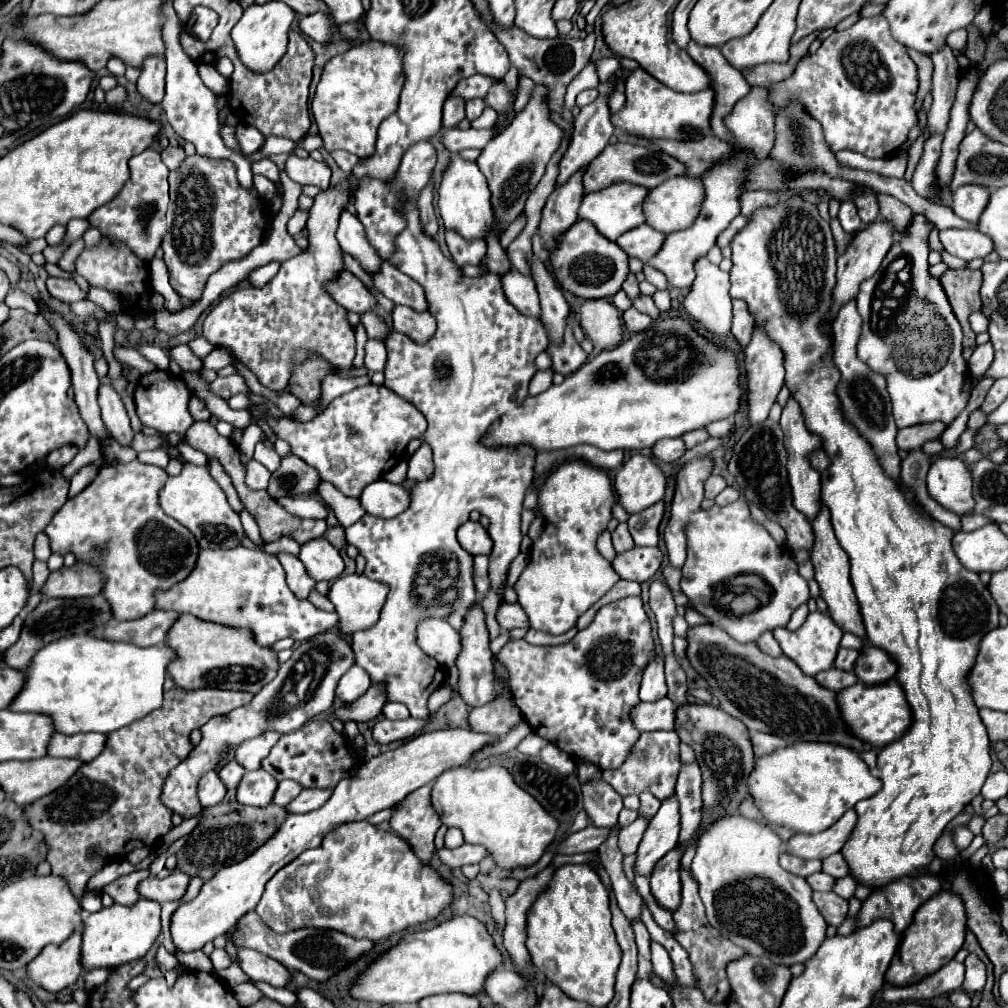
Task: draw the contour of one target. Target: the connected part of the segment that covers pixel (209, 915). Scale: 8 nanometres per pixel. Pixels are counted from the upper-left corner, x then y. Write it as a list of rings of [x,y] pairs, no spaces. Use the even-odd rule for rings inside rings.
[[[468,728],[436,730],[436,732],[420,734],[396,750],[384,752],[364,762],[354,776],[344,778],[334,788],[332,796],[322,808],[308,812],[308,814],[290,814],[284,820],[284,826],[280,826],[280,830],[276,830],[276,834],[268,842],[264,842],[264,846],[260,846],[256,854],[244,858],[244,862],[224,866],[224,870],[218,870],[216,876],[204,882],[200,888],[200,894],[192,902],[182,904],[172,916],[170,932],[174,938],[176,950],[182,950],[182,952],[200,950],[206,942],[214,940],[216,936],[226,934],[232,926],[236,926],[236,922],[246,912],[256,908],[256,902],[260,900],[266,882],[280,868],[290,864],[304,850],[320,846],[322,838],[336,826],[346,824],[346,822],[356,822],[356,820],[368,820],[378,810],[398,804],[410,792],[418,790],[424,784],[434,782],[442,772],[464,766],[466,762],[472,760],[476,752],[484,750],[494,740],[496,736],[492,734],[480,734]]]

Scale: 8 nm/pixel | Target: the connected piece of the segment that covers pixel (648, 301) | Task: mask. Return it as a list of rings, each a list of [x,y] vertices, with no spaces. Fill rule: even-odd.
[[[638,296],[638,298],[634,300],[634,308],[640,310],[640,312],[644,312],[644,314],[648,314],[648,316],[654,318],[654,320],[660,318],[660,310],[656,308],[656,304],[654,304],[654,300],[652,300],[650,296]]]

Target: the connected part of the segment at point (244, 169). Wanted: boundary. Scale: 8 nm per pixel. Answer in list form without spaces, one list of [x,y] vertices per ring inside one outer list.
[[[166,2],[162,6],[166,24],[164,24],[164,42],[166,42],[166,62],[168,62],[168,74],[166,74],[166,96],[162,100],[162,108],[166,112],[166,118],[170,126],[176,130],[176,134],[196,146],[198,154],[210,156],[210,158],[226,158],[236,164],[238,168],[238,180],[244,188],[252,188],[252,160],[260,160],[260,156],[248,156],[236,150],[230,150],[222,136],[220,136],[220,120],[218,120],[218,108],[216,108],[216,94],[204,86],[204,82],[198,76],[196,62],[184,54],[180,48],[180,20],[172,8],[172,2]]]

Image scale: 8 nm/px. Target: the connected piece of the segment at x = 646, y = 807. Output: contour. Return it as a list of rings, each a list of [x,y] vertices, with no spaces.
[[[643,792],[639,795],[639,799],[639,815],[644,815],[649,818],[652,818],[661,806],[661,802],[652,794],[650,794],[650,792]]]

